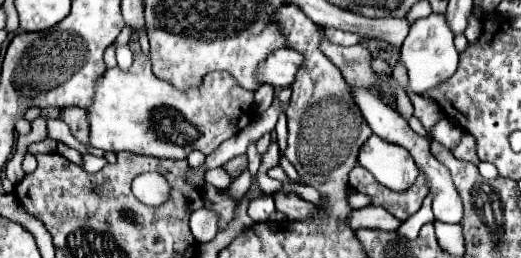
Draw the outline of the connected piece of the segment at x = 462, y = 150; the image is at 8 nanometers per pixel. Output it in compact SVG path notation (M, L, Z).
M468 133L462 135L462 141L460 141L458 149L454 149L452 153L454 153L454 157L458 157L460 161L470 161L470 163L474 163L474 165L480 163L480 159L478 159L478 155L476 155L474 139L472 139Z

